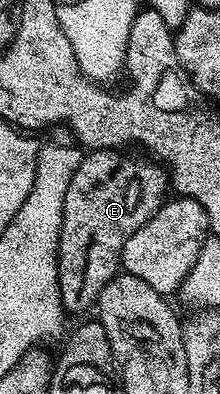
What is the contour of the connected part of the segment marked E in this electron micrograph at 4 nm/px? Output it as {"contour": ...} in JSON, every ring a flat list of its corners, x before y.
{"contour":[[95,149,87,152,83,156,82,162,76,169,76,173,72,175,71,183,68,186,67,195,64,196,63,207,63,225,59,233,58,243,58,269,59,269,59,289,60,299,62,300,62,308,67,314,70,313,86,313,95,308,98,304,98,296,100,291,104,289,106,284,114,277,118,276,122,263,122,248,124,243,128,243,128,239,132,239,132,235,136,235,136,231,140,231,140,227,144,227,144,223,148,223,148,219,152,219,152,215,156,215,156,211,164,204,168,197,168,174,159,162,151,159,149,156,133,157,133,152,119,151,116,149]]}

